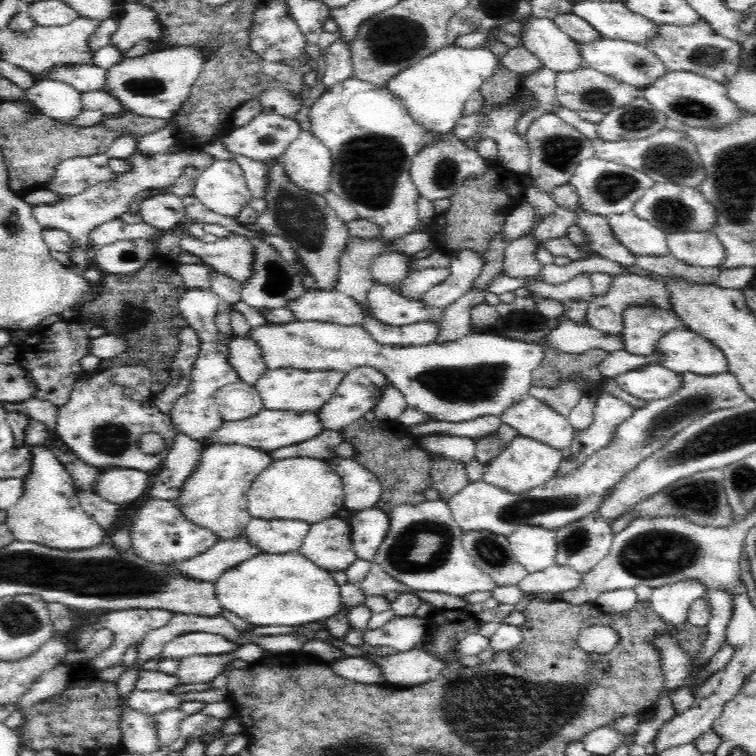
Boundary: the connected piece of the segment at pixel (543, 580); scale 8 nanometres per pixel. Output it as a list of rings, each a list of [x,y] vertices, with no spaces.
[[[556,564],[549,570],[528,574],[517,586],[526,597],[537,593],[562,594],[580,584],[582,574],[576,570]]]

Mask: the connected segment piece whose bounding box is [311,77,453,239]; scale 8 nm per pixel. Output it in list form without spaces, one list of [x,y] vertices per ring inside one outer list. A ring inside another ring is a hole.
[[[351,77],[342,84],[334,86],[329,92],[324,92],[319,100],[314,104],[311,111],[312,116],[312,134],[316,139],[324,145],[330,155],[332,155],[332,161],[334,162],[333,170],[331,174],[331,191],[344,202],[350,203],[353,208],[357,211],[360,219],[368,220],[374,222],[382,228],[382,234],[380,237],[384,239],[389,239],[390,237],[395,237],[396,235],[406,234],[413,231],[413,227],[420,223],[417,214],[417,200],[420,198],[420,193],[416,183],[412,180],[411,170],[414,158],[423,150],[426,146],[433,144],[434,142],[446,141],[453,138],[451,132],[444,133],[443,131],[434,131],[422,124],[416,122],[416,120],[408,113],[408,110],[404,107],[404,104],[396,97],[394,97],[386,87],[378,86],[372,82],[365,82],[360,79]]]

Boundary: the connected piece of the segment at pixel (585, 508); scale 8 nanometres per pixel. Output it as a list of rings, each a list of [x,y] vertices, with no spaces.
[[[731,373],[718,377],[700,377],[694,374],[684,377],[686,377],[686,388],[680,394],[668,400],[648,402],[648,406],[642,409],[636,408],[634,416],[628,422],[620,424],[614,442],[606,450],[594,454],[572,476],[568,478],[554,476],[544,486],[520,496],[506,494],[484,484],[482,480],[474,484],[469,483],[448,504],[454,520],[463,533],[489,532],[508,538],[522,526],[546,527],[556,531],[592,514],[600,504],[601,498],[624,473],[655,453],[675,432],[708,412],[740,406],[747,401],[747,396]]]

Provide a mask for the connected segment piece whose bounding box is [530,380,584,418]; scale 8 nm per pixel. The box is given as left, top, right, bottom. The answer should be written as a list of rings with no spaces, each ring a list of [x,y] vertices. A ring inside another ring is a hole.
[[[561,380],[566,382],[564,386],[556,388],[556,390],[550,390],[550,388],[530,388],[530,396],[559,414],[564,418],[568,418],[570,412],[580,404],[584,394],[578,390],[578,384],[576,382],[570,382],[570,380]]]

